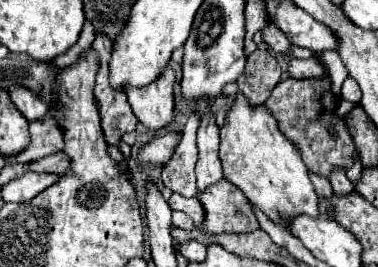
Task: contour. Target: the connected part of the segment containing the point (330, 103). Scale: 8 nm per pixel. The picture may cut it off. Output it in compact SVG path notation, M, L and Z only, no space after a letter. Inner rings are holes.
M329 73L317 79L283 79L265 101L265 107L277 119L279 131L299 149L307 169L319 177L329 179L335 169L351 169L359 157L347 121L335 113L337 97L331 89ZM335 131L335 133L331 133Z

